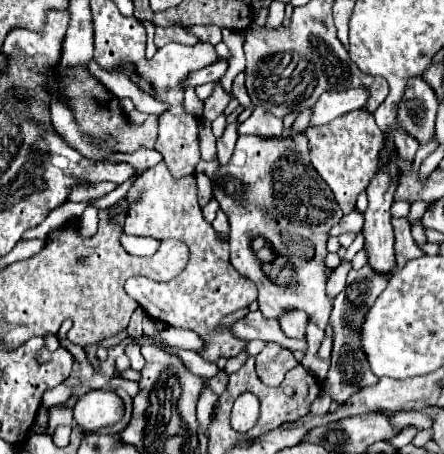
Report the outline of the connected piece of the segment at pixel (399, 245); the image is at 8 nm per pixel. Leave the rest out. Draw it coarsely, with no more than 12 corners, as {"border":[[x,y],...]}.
{"border":[[392,218],[396,265],[402,269],[424,251],[412,239],[410,221]]}

